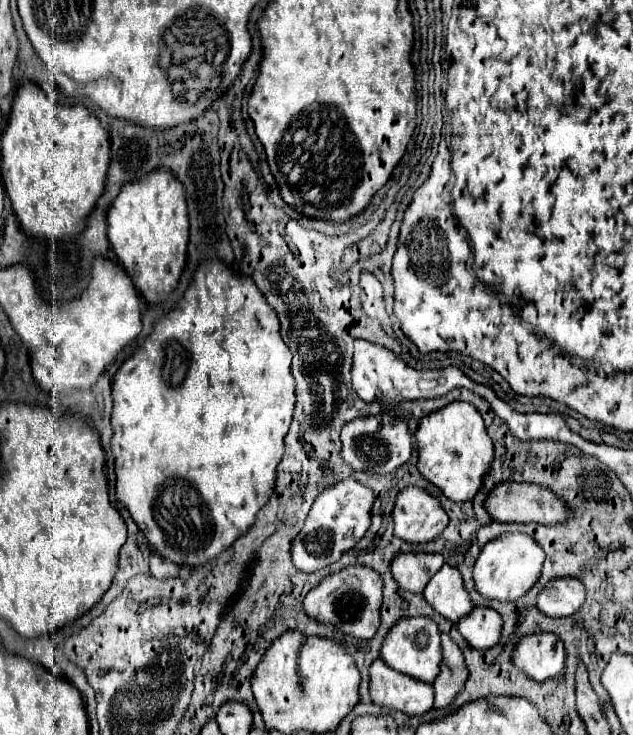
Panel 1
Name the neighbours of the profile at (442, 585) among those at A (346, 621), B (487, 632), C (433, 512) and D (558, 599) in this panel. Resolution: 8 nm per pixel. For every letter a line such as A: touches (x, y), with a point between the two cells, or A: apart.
A: apart
B: touches (464, 615)
C: apart
D: apart

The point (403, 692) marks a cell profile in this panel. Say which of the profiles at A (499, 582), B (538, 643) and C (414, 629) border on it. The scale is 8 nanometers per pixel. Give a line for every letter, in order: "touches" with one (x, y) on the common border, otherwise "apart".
A: apart
B: apart
C: touches (402, 673)

